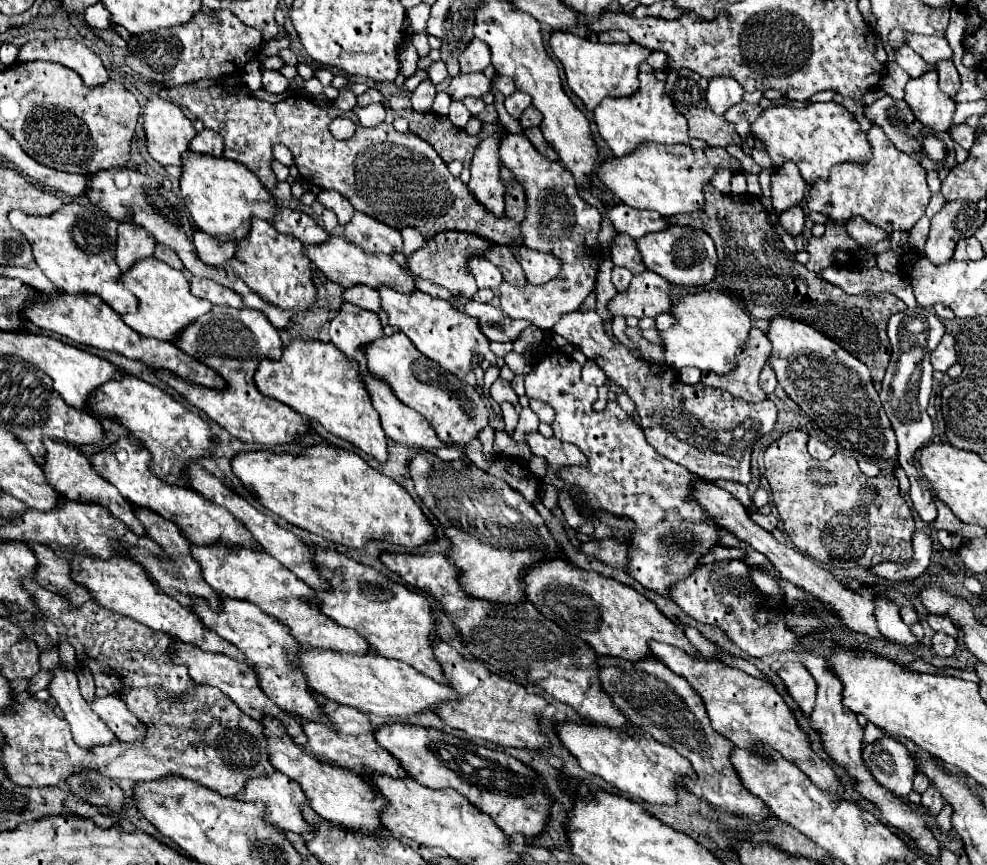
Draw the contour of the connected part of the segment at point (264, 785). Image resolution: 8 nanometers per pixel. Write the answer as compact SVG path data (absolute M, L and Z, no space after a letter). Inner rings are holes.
M282 773L248 779L240 797L244 801L264 803L264 819L284 831L294 831L300 835L308 835L312 831L300 811L300 805L306 803L302 787Z

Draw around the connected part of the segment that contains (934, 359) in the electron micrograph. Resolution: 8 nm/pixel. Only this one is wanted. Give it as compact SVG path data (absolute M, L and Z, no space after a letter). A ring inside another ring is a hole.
M946 333L942 337L940 345L930 353L930 363L936 371L942 371L942 373L946 373L946 369L956 363L956 343L954 343L952 335Z

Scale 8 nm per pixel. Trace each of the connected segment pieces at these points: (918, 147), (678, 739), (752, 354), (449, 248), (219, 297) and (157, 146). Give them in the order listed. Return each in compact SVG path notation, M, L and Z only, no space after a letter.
M884 95L882 99L878 99L878 101L874 101L872 105L864 107L864 113L866 113L866 117L868 117L872 123L876 123L878 127L884 129L884 133L890 137L890 141L892 141L900 151L912 155L912 157L914 157L916 161L920 161L926 169L936 169L936 171L940 171L940 169L944 169L944 167L946 167L946 169L954 169L954 167L958 165L958 163L956 163L956 157L954 157L954 141L950 139L948 133L936 135L936 137L944 143L944 147L946 147L946 159L944 159L944 161L932 161L932 159L924 153L922 141L924 141L924 137L934 135L934 133L928 131L928 127L924 129L924 125L916 121L916 117L912 115L912 109L908 107L908 103L904 103L904 101L896 101L896 99L892 99L890 95Z
M602 655L596 659L596 663L600 671L602 689L612 697L612 701L616 701L620 713L634 727L646 731L658 743L674 747L682 757L686 757L692 763L696 779L692 781L686 777L682 781L690 793L694 793L700 799L706 799L716 809L738 813L752 821L766 819L766 805L742 787L736 771L732 769L730 751L734 749L734 743L728 743L728 739L724 739L718 731L710 727L710 719L704 711L704 701L700 699L700 695L696 695L696 691L684 677L670 671L662 661L658 661L652 655L636 663Z
M752 327L748 335L748 343L740 347L740 355L736 367L732 369L732 375L712 375L712 373L702 373L702 383L710 387L722 387L730 391L734 397L740 397L750 403L758 403L766 399L766 393L758 385L758 375L770 355L772 347L764 331Z
M442 231L442 233L434 235L432 239L428 239L426 245L420 251L414 251L408 257L408 265L410 265L412 273L428 277L434 283L438 283L440 287L446 287L452 293L452 297L458 299L464 305L478 291L476 281L472 279L472 275L466 264L467 256L469 254L481 254L481 256L485 256L486 250L492 244L491 241L474 233L466 233L466 231Z
M192 277L190 279L190 291L200 297L200 299L208 299L214 305L228 305L228 307L244 307L242 299L236 291L218 285L212 279L200 279L200 277Z
M152 93L142 107L142 119L144 119L144 133L146 133L146 149L150 157L160 165L182 165L182 153L188 151L190 139L196 135L190 119L182 113L182 109L156 93Z

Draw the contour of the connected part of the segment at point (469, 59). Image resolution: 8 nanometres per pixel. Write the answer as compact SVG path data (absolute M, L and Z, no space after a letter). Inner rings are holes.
M472 39L470 45L464 49L464 53L460 55L460 71L464 73L484 71L488 65L490 65L488 45L480 39Z

